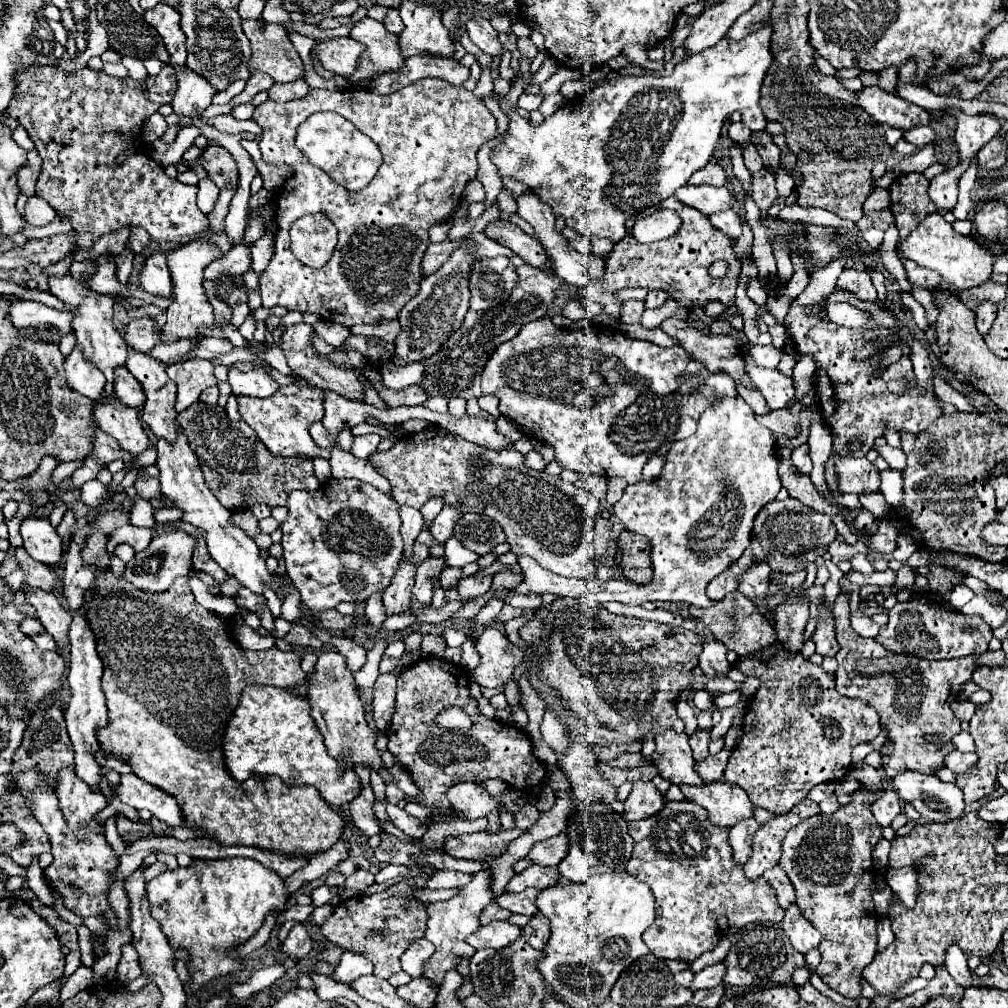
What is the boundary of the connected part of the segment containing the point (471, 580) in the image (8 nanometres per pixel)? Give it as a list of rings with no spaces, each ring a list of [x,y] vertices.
[[[468,576],[460,582],[458,586],[458,594],[464,598],[464,600],[474,600],[482,594],[488,592],[492,584],[492,578],[490,576]]]

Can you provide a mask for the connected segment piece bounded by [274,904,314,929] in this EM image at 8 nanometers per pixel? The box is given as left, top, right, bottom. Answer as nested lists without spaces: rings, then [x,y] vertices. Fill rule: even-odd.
[[[300,904],[290,906],[286,912],[282,912],[280,916],[277,916],[277,923],[274,928],[278,929],[282,925],[282,922],[286,922],[286,920],[306,922],[306,920],[308,920],[308,916],[312,914],[312,910],[314,910],[314,906],[300,906]]]

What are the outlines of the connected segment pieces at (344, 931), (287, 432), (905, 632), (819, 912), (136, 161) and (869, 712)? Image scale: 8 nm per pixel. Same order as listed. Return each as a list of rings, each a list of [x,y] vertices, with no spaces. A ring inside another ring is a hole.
[[[396,884],[378,894],[360,894],[340,902],[328,920],[320,926],[320,934],[336,944],[340,950],[364,954],[374,964],[374,974],[378,978],[388,980],[392,974],[400,972],[400,956],[416,938],[424,936],[426,930],[426,902],[416,898],[418,886],[412,884]]]
[[[280,386],[280,392],[276,392],[270,398],[246,398],[246,396],[238,396],[238,412],[242,416],[242,420],[256,430],[256,434],[260,436],[260,440],[266,444],[266,448],[276,454],[276,456],[322,456],[326,460],[330,460],[330,452],[322,450],[314,444],[312,436],[310,436],[310,424],[318,422],[324,418],[324,392],[314,388],[314,386]]]
[[[914,594],[908,604],[898,604],[890,610],[888,626],[880,628],[876,640],[896,654],[910,654],[926,660],[944,660],[944,658],[964,658],[982,654],[988,650],[992,638],[992,628],[982,622],[978,616],[964,616],[954,612],[948,602],[938,602],[938,598],[928,594]],[[928,600],[928,602],[924,602]],[[972,628],[972,632],[964,632]]]
[[[860,788],[852,794],[852,802],[848,806],[842,806],[830,816],[818,814],[800,822],[796,828],[792,828],[786,834],[782,844],[780,868],[788,874],[796,890],[796,898],[798,898],[796,904],[802,910],[802,916],[822,934],[822,942],[820,942],[822,962],[818,964],[816,972],[832,990],[852,1000],[860,998],[862,970],[874,960],[876,954],[876,916],[872,904],[872,892],[874,892],[872,848],[882,838],[882,828],[874,820],[870,804],[882,794],[884,792],[878,788]]]
[[[162,64],[160,74],[158,74],[158,76],[148,76],[146,82],[148,82],[148,90],[140,90],[140,86],[138,86],[132,78],[114,78],[114,76],[108,76],[105,72],[94,72],[94,70],[90,70],[90,68],[84,68],[84,70],[80,70],[80,72],[76,72],[76,74],[70,74],[70,76],[62,74],[62,72],[60,72],[58,68],[54,68],[54,66],[40,66],[40,68],[30,68],[30,70],[18,72],[18,78],[16,78],[16,92],[14,92],[14,98],[12,98],[12,102],[10,102],[8,110],[6,110],[6,114],[8,114],[10,118],[16,118],[16,120],[26,128],[28,136],[34,140],[36,150],[38,150],[38,154],[40,154],[40,158],[42,158],[42,174],[40,174],[40,180],[38,180],[38,184],[36,184],[36,196],[40,196],[42,200],[46,200],[56,212],[66,214],[66,216],[70,218],[72,228],[74,228],[76,234],[78,234],[78,246],[80,246],[80,250],[92,250],[94,242],[96,242],[100,236],[104,236],[104,234],[108,234],[108,232],[114,232],[114,230],[118,230],[120,226],[140,226],[140,228],[144,228],[144,230],[150,234],[150,238],[152,238],[154,242],[166,242],[166,240],[176,240],[176,242],[180,242],[180,240],[184,240],[184,238],[186,238],[186,240],[194,240],[194,238],[198,238],[200,234],[204,234],[204,230],[208,230],[208,218],[206,218],[206,214],[202,214],[202,212],[198,210],[198,206],[196,206],[196,192],[198,192],[198,186],[182,184],[180,180],[168,178],[168,176],[164,174],[164,168],[162,168],[158,162],[154,162],[150,156],[144,156],[144,154],[148,152],[148,146],[146,146],[142,140],[136,140],[136,136],[142,136],[142,124],[144,124],[144,120],[146,120],[148,116],[152,116],[160,106],[172,102],[172,98],[174,98],[174,94],[176,94],[176,82],[178,82],[176,70],[174,70],[170,64]],[[120,154],[124,154],[126,160],[124,160],[124,164],[118,166],[118,164],[114,162],[114,158],[120,156]]]
[[[778,648],[768,666],[752,658],[739,659],[734,664],[745,676],[759,678],[760,688],[754,694],[754,700],[748,706],[748,712],[742,720],[744,736],[738,746],[732,750],[728,766],[724,770],[724,782],[738,784],[746,790],[750,802],[756,808],[770,810],[774,814],[784,814],[794,808],[810,788],[822,782],[840,782],[846,778],[846,772],[852,768],[852,748],[870,742],[880,734],[880,716],[866,702],[856,698],[840,696],[834,688],[834,678],[828,676],[822,666],[812,664],[802,654],[790,656],[786,650]]]

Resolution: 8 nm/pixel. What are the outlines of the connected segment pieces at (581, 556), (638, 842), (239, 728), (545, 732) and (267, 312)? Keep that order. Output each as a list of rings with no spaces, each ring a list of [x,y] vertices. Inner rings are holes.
[[[430,426],[426,432],[412,434],[398,442],[386,452],[374,452],[368,456],[368,462],[376,468],[376,472],[390,482],[392,498],[398,504],[420,510],[430,498],[440,496],[444,500],[444,506],[456,506],[460,512],[486,514],[488,518],[496,520],[502,526],[506,542],[510,544],[510,550],[516,556],[528,554],[542,568],[560,576],[596,580],[594,518],[600,508],[598,498],[586,494],[584,490],[578,490],[570,482],[562,482],[558,476],[526,468],[524,456],[516,452],[512,446],[502,452],[486,450],[484,446],[474,446],[440,426]]]
[[[688,800],[666,802],[662,814],[656,814],[656,818],[628,822],[628,834],[634,840],[634,852],[626,864],[626,872],[648,884],[656,898],[656,920],[644,932],[644,942],[656,958],[692,964],[704,952],[714,950],[722,938],[718,926],[720,916],[726,916],[732,928],[742,928],[750,922],[782,922],[784,910],[774,902],[774,894],[770,894],[766,880],[760,878],[758,882],[750,882],[746,878],[742,866],[732,860],[728,830],[710,826],[706,820],[706,810],[700,806],[694,806]]]
[[[252,682],[242,690],[240,702],[232,718],[228,720],[222,736],[222,754],[226,760],[226,770],[236,782],[244,782],[248,778],[278,776],[282,778],[284,784],[314,786],[322,794],[324,802],[330,806],[350,804],[360,794],[360,780],[354,770],[346,770],[344,774],[338,774],[338,762],[334,762],[334,758],[330,758],[330,754],[326,752],[322,734],[318,732],[318,728],[310,718],[310,704],[282,688],[272,688]]]
[[[546,710],[544,720],[542,720],[542,726],[540,726],[540,732],[542,732],[544,742],[546,742],[558,756],[568,752],[570,742],[568,742],[568,738],[566,738],[566,730],[564,730],[564,726],[562,726],[562,722],[558,720],[558,714],[556,714],[554,710]]]
[[[275,306],[272,308],[260,307],[254,310],[252,314],[254,314],[254,318],[256,318],[256,320],[266,320],[266,318],[269,318],[272,315],[283,317],[287,312],[288,310],[286,310],[286,308],[278,308],[278,306]]]

